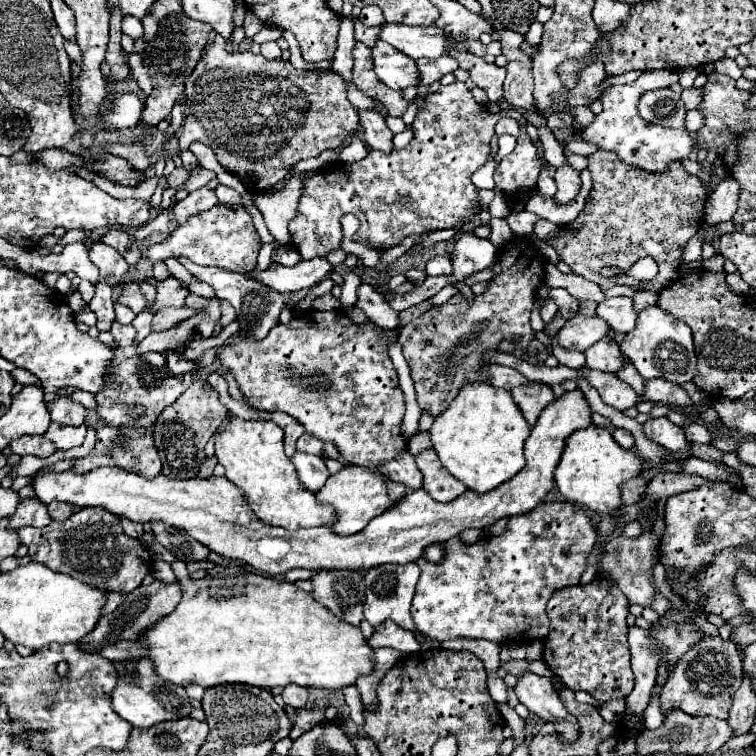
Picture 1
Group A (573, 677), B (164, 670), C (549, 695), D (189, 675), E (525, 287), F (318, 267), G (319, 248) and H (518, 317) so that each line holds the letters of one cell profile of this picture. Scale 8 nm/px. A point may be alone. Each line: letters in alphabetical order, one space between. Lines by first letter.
A
B D
C
E H
F
G

